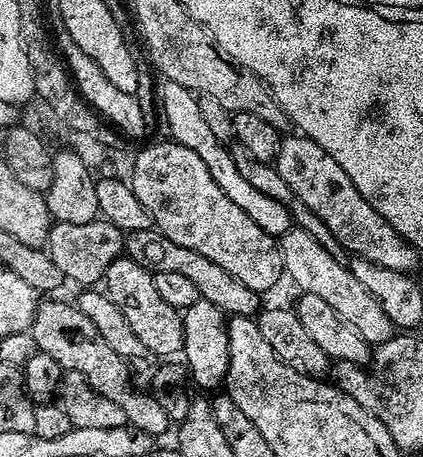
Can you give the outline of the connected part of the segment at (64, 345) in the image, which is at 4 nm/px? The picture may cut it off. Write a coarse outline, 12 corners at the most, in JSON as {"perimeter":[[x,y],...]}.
{"perimeter":[[42,301],[29,333],[132,430],[173,424],[78,305]]}

